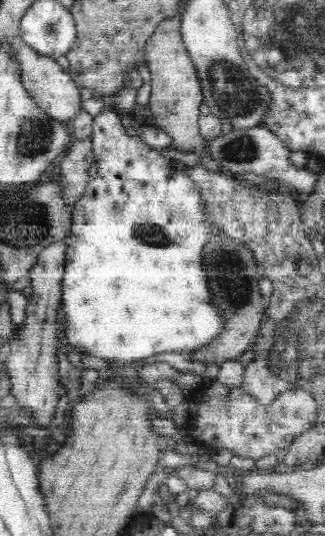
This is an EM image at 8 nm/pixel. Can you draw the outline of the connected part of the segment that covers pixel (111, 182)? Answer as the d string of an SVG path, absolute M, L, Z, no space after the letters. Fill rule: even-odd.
M111 105L106 106L99 114L92 116L91 126L91 160L97 164L97 174L88 182L85 194L75 205L73 211L73 224L69 231L69 246L66 252L67 266L62 283L61 312L66 313L66 337L67 342L77 350L102 357L111 362L119 360L122 362L139 361L145 357L162 352L180 352L196 355L205 344L211 343L217 336L223 334L227 319L223 316L222 308L217 308L211 298L211 271L207 269L206 249L211 242L225 239L227 234L223 224L217 223L215 209L209 205L202 193L201 185L190 175L190 167L173 158L163 156L161 151L152 148L139 136L129 136L127 130L121 123L121 115Z

